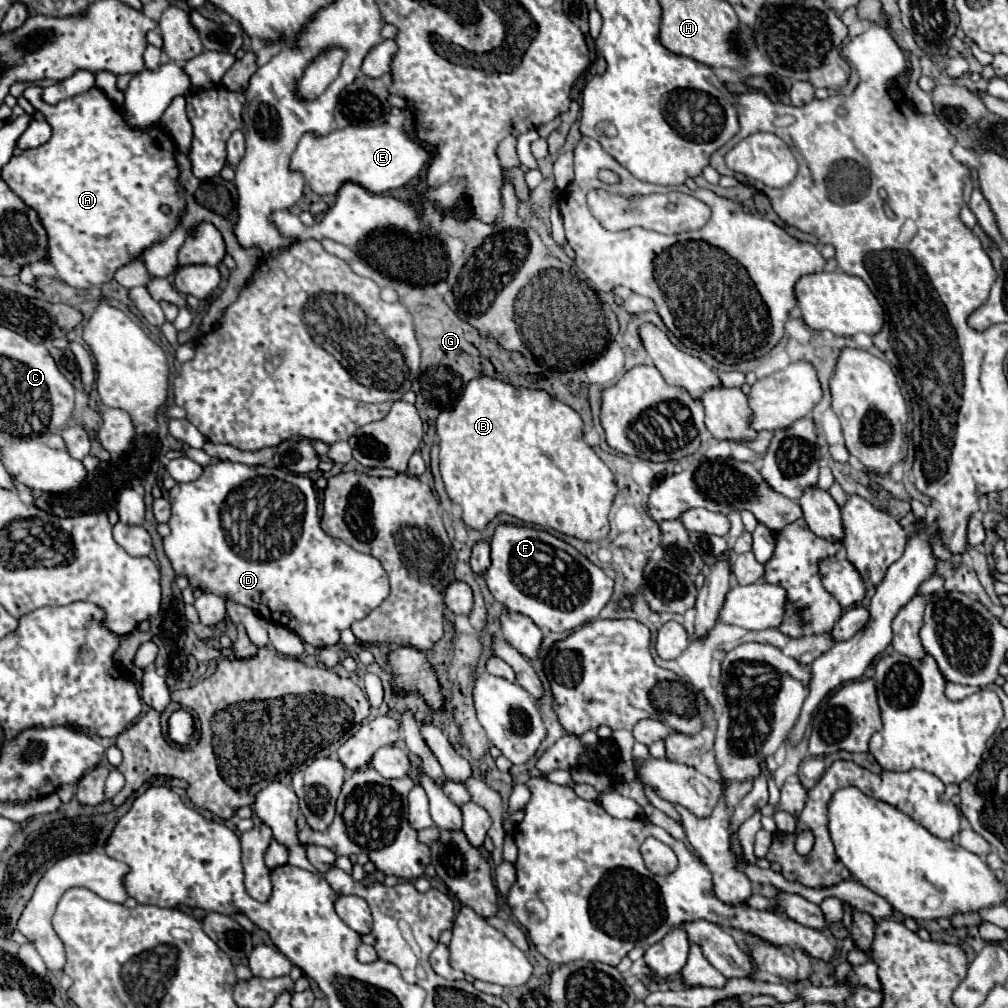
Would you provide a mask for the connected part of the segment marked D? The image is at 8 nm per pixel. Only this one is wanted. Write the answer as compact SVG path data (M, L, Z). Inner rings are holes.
M212 460L208 466L204 466L202 476L194 482L188 484L176 484L169 491L169 501L172 504L172 516L170 516L170 534L168 538L164 538L164 550L168 550L168 558L176 570L176 574L186 574L190 578L192 588L202 588L206 592L212 594L220 594L220 596L230 596L234 602L244 604L248 608L252 608L256 614L260 614L262 618L266 618L268 622L274 624L282 624L290 630L294 630L304 642L312 644L312 646L334 646L340 642L340 632L344 628L350 628L356 620L366 618L376 606L382 604L382 600L390 594L390 582L388 582L388 574L384 572L382 564L368 554L362 554L354 548L350 548L348 544L344 544L338 538L328 536L322 528L320 528L320 520L318 520L318 502L316 502L316 494L310 494L310 478L308 476L296 476L290 472L284 472L282 468L266 468L266 466L246 466L240 462L230 462L230 460Z

